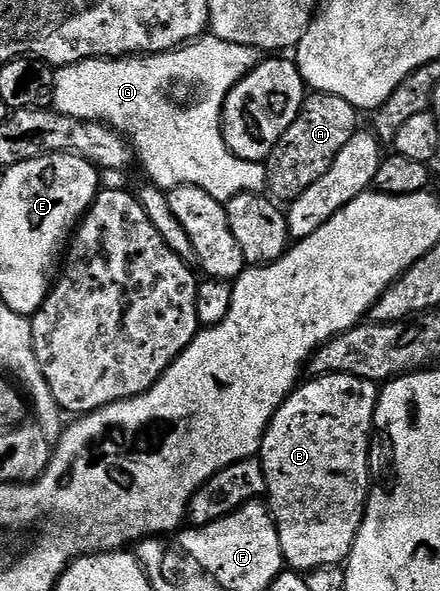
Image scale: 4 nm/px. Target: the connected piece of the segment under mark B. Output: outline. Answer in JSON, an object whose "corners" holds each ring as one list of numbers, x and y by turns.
{"corners":[[326,373,317,375,314,381,306,380,294,390,292,396,281,405,274,415,269,430,265,432,265,439,261,444,259,460,265,469,265,488,267,490,267,504,273,514,273,522,277,524,279,541,283,547,285,564,293,571,308,571,310,569,322,569,328,565,341,565,348,562,350,553,353,552,353,544,357,533,361,530,361,523,365,520,365,511,369,504,369,440,375,434,373,417,377,414,377,400,379,398,378,382,359,379,355,375,343,375,342,373]]}

